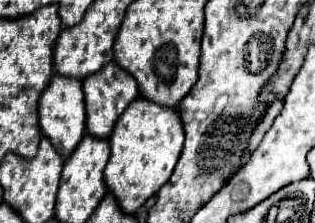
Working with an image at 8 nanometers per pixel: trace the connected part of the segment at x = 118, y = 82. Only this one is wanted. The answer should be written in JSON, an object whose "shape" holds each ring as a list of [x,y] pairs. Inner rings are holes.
{"shape":[[[108,63],[106,67],[102,67],[102,71],[96,71],[88,79],[84,79],[82,91],[86,103],[86,133],[98,139],[110,137],[116,119],[138,97],[138,85],[134,83],[134,77],[130,77],[130,73],[120,69],[116,63]]]}

